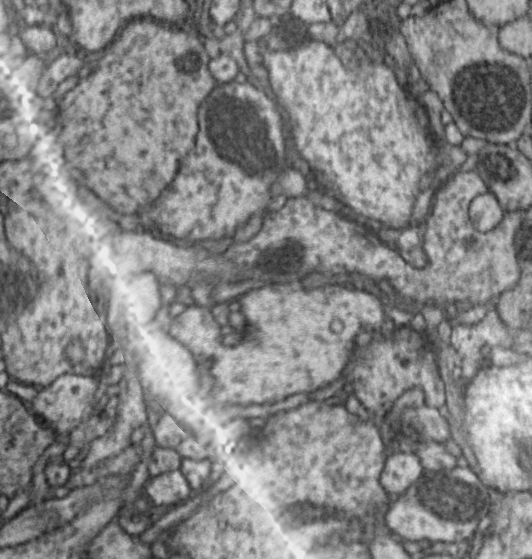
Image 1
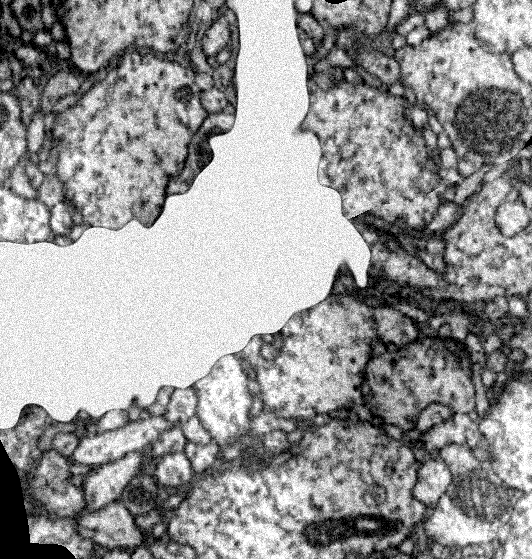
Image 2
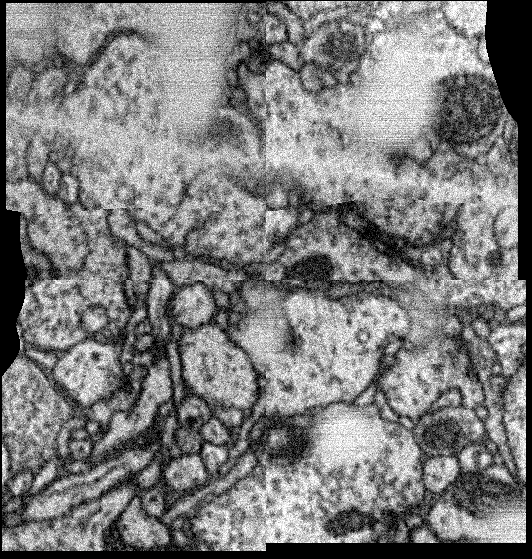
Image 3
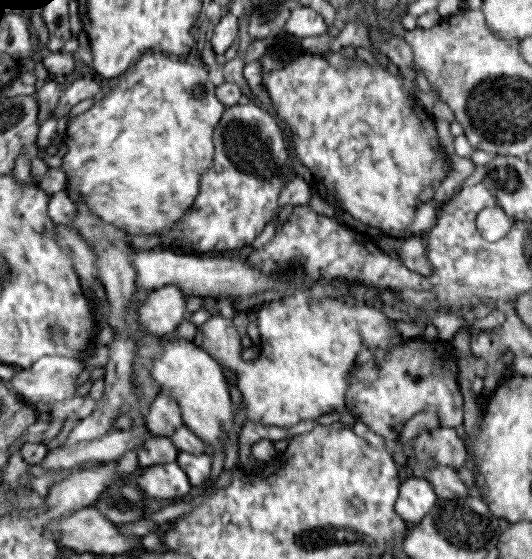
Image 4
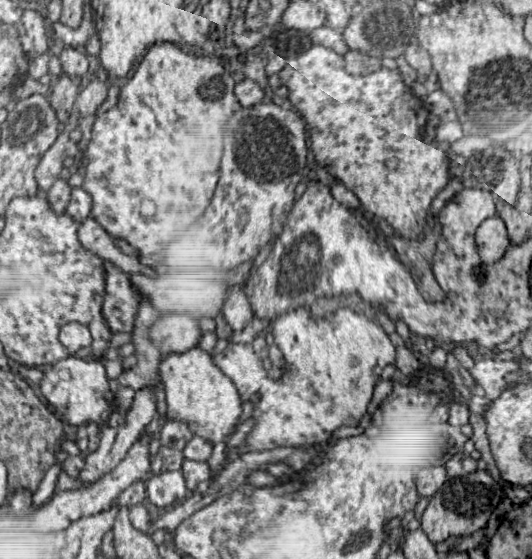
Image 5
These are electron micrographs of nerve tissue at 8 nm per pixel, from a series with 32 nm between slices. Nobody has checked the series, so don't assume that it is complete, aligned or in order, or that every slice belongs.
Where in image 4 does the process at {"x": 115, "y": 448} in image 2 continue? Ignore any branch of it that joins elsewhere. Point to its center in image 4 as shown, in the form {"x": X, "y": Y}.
{"x": 98, "y": 452}

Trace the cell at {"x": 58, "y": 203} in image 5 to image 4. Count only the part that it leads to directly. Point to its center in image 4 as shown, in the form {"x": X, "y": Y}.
{"x": 40, "y": 169}

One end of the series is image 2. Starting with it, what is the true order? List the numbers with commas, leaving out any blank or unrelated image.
2, 4, 1, 3, 5

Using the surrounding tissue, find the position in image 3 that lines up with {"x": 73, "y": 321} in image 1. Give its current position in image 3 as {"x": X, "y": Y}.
{"x": 91, "y": 292}

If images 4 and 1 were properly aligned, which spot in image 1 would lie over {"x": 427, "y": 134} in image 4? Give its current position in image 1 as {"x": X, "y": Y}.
{"x": 421, "y": 124}

